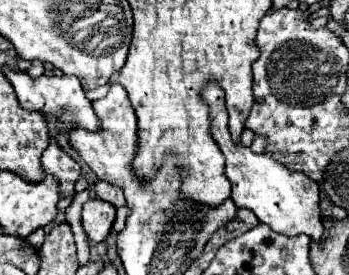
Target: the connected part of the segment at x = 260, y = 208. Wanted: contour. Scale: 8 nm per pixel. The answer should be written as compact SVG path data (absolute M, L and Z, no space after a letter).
M210 79L204 85L200 97L210 107L210 119L212 119L210 133L226 157L226 177L232 183L234 203L250 209L260 223L270 225L276 233L284 233L284 235L306 233L314 241L320 241L324 227L320 221L320 207L318 207L318 195L320 195L318 183L306 177L304 173L290 171L288 165L278 161L272 153L266 151L254 153L250 147L232 141L228 131L228 119L226 119L228 113L224 105L224 91L220 89L218 81Z

